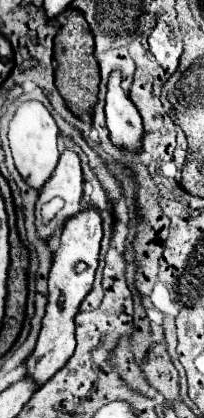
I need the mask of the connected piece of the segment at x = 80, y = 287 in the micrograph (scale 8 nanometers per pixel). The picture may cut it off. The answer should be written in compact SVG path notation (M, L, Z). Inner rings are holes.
M96 206L84 208L78 214L74 214L70 220L66 220L60 236L60 246L54 254L54 264L50 270L50 282L48 282L48 308L46 316L42 320L40 338L36 344L36 350L26 360L26 378L34 380L34 384L40 388L44 386L74 354L76 340L74 340L74 316L78 312L80 302L90 292L94 282L94 272L98 266L98 252L100 252L100 240L102 240L102 216ZM76 262L86 262L88 270L82 274L74 272Z

